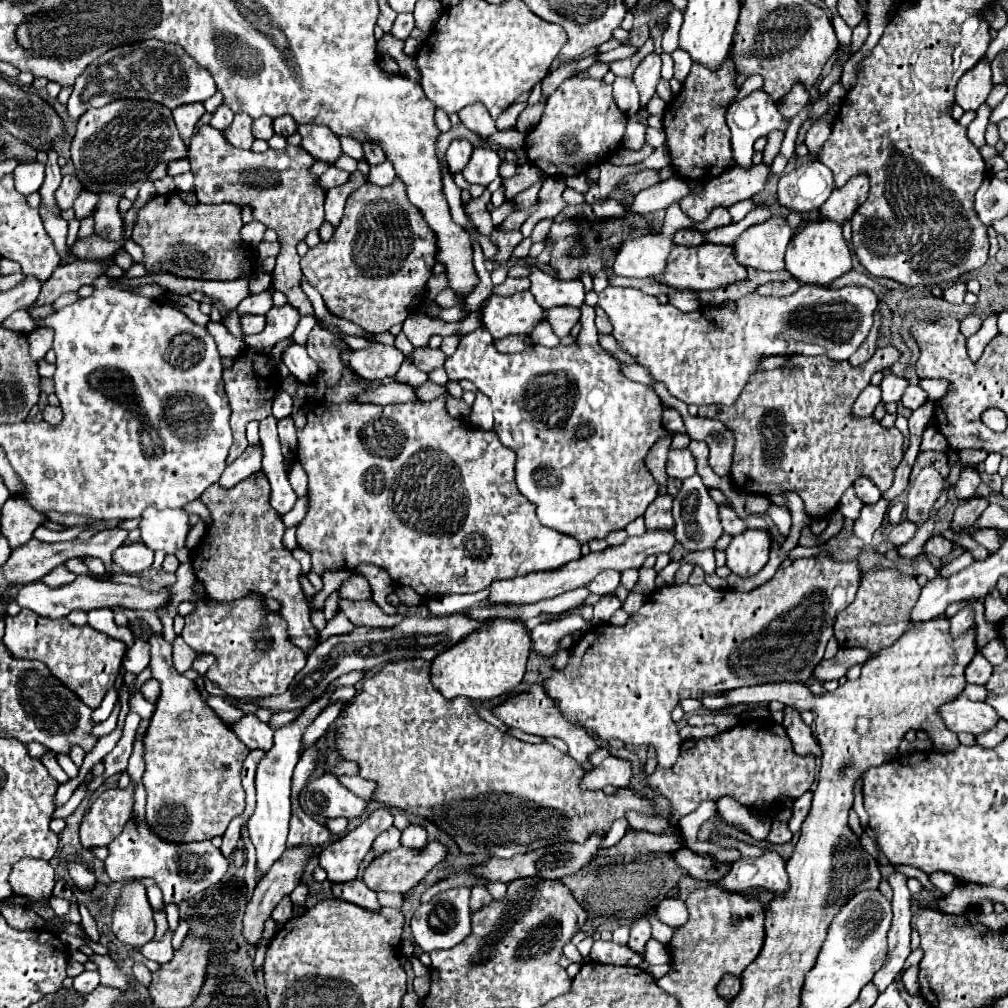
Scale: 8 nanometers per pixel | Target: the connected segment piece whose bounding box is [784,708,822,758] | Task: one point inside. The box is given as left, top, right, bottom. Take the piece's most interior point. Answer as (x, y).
(803, 740)

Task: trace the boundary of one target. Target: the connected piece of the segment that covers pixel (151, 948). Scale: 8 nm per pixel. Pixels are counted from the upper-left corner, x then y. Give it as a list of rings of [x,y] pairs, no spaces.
[[[169,928],[162,940],[148,942],[141,948],[141,953],[146,958],[159,962],[160,964],[169,962],[174,954],[174,948],[172,946],[173,934],[173,931]]]

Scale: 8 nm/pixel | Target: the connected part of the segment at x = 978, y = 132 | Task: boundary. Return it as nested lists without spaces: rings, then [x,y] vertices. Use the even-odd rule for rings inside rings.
[[[982,104],[980,108],[978,108],[978,112],[976,112],[976,118],[970,122],[970,126],[968,126],[968,138],[972,140],[972,144],[976,146],[976,148],[980,148],[980,146],[984,146],[984,130],[986,130],[986,126],[988,126],[988,116],[990,116],[990,112],[992,112],[992,108],[988,106],[988,104]]]

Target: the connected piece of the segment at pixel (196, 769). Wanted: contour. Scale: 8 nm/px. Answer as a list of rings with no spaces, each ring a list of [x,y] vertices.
[[[152,634],[148,638],[152,646],[152,676],[160,682],[162,694],[156,702],[156,712],[150,720],[150,728],[144,736],[144,788],[146,788],[146,822],[150,824],[150,830],[166,842],[198,842],[198,840],[212,840],[214,836],[222,836],[230,824],[232,818],[240,816],[244,812],[244,788],[240,770],[244,764],[244,758],[248,756],[250,748],[242,744],[234,732],[232,726],[222,722],[216,712],[202,700],[196,684],[182,674],[178,674],[172,666],[172,646],[162,638]]]

